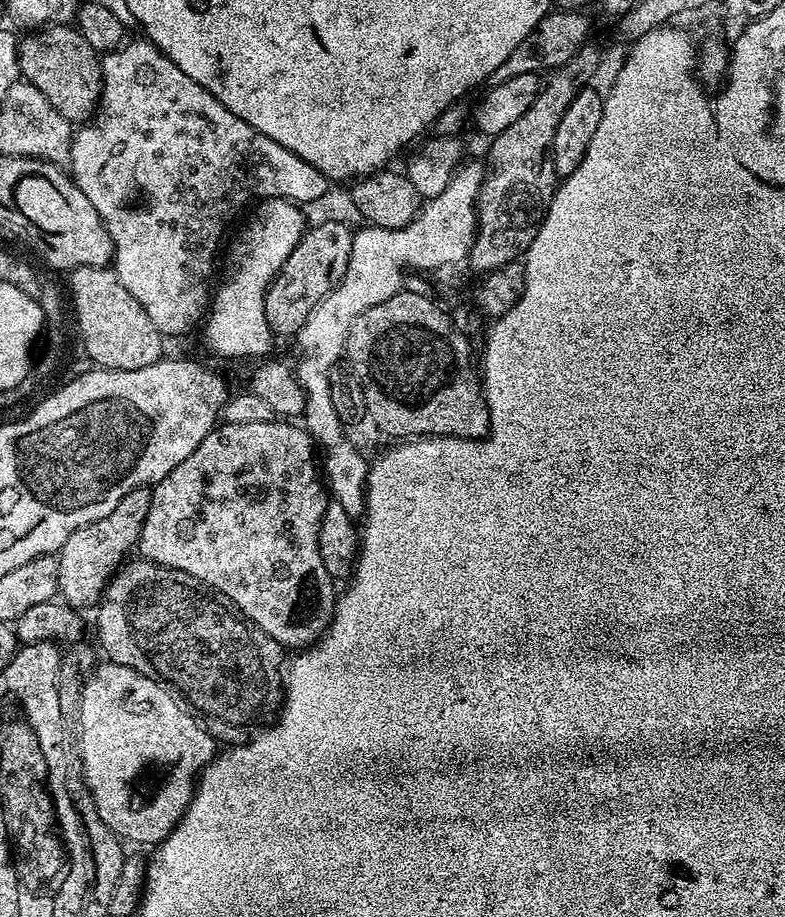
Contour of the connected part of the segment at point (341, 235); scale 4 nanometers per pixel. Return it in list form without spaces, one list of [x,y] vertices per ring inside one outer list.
[[[324,220],[305,231],[264,295],[266,322],[273,334],[295,337],[314,306],[338,286],[350,262],[352,235],[353,231],[338,220]]]

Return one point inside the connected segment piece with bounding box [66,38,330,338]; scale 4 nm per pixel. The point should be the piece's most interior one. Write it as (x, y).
(167, 167)

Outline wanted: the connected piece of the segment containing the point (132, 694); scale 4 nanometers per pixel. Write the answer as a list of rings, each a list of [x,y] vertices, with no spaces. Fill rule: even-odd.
[[[104,662],[87,677],[82,690],[78,759],[99,817],[122,841],[155,846],[174,831],[188,809],[190,793],[202,766],[209,764],[218,751],[207,730],[185,707],[181,697],[155,676],[147,676],[130,666]]]

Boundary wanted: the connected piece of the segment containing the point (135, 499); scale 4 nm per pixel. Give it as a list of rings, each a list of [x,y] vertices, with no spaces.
[[[135,488],[106,514],[106,518],[98,518],[98,522],[90,522],[70,538],[56,556],[58,562],[58,596],[63,603],[73,610],[85,610],[99,605],[104,589],[122,565],[129,559],[128,551],[135,549],[140,542],[142,526],[146,522],[146,514],[150,512],[151,491],[148,488]]]

